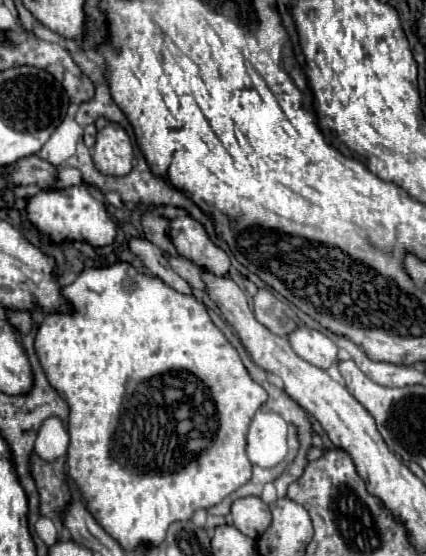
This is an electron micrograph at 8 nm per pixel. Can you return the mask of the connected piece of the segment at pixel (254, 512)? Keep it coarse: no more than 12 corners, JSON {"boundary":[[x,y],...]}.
{"boundary":[[257,496],[231,504],[235,528],[259,538],[271,524],[269,506]]}

